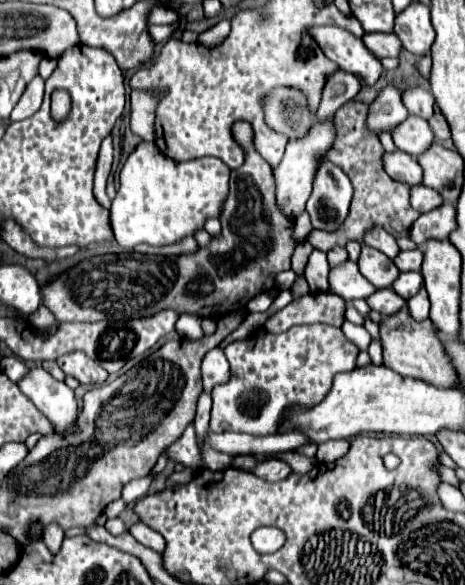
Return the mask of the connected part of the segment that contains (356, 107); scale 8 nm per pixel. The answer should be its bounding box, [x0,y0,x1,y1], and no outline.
[308,102,420,252]

